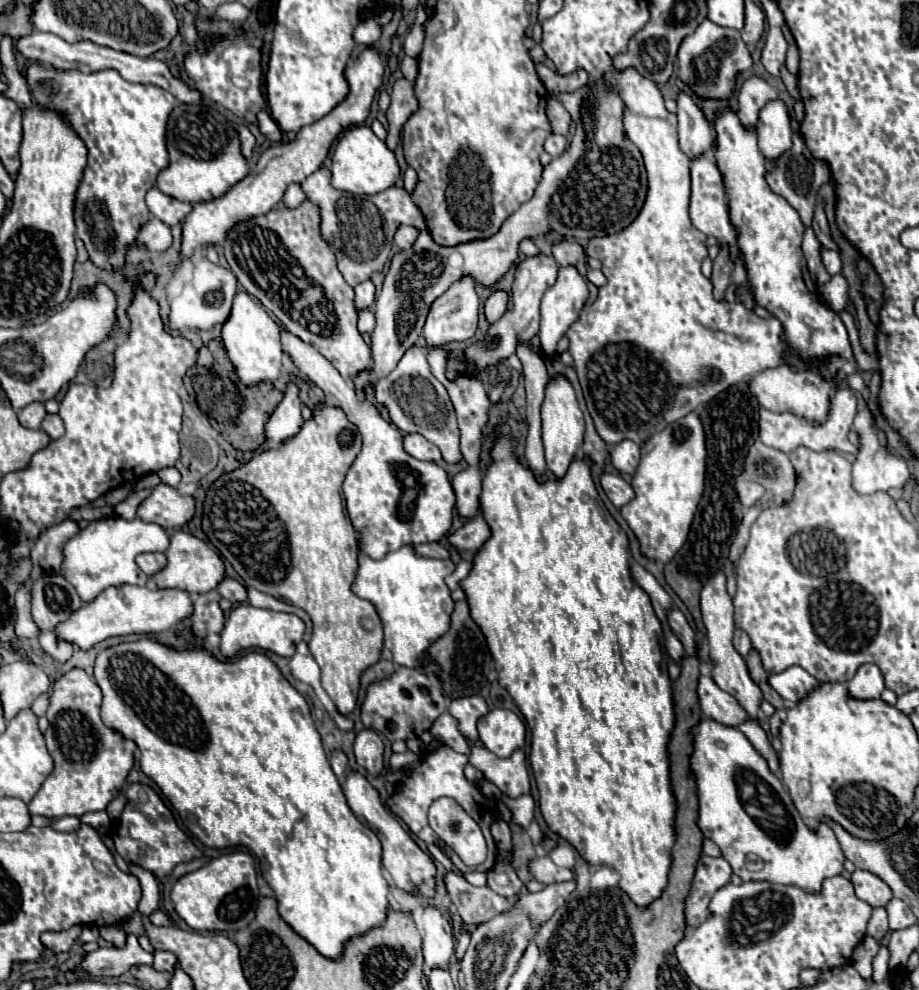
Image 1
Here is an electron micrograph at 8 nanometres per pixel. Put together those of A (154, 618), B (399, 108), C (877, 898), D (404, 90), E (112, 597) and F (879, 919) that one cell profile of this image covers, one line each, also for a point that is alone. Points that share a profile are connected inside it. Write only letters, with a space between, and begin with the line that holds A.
A E
B D
C
F

